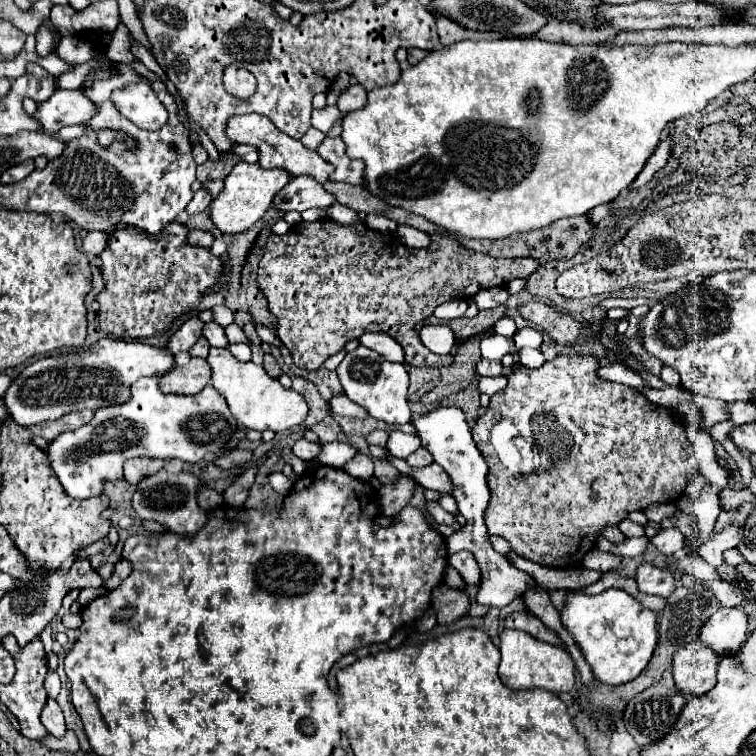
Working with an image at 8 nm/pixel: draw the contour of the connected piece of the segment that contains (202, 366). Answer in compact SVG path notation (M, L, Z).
M192 357L188 365L174 367L174 371L166 373L160 379L160 391L192 395L192 393L200 393L208 385L208 381L210 381L208 363L200 357Z

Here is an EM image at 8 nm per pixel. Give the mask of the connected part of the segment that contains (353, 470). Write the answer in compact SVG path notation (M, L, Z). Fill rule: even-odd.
M358 453L352 461L346 463L346 471L352 475L352 477L358 477L358 479L370 479L374 475L374 461L370 455L362 455Z

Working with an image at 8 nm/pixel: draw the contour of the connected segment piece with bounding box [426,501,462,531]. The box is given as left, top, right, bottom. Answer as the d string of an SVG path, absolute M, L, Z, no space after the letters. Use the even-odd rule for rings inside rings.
M428 501L428 505L426 505L426 509L428 509L428 513L432 513L434 515L434 519L436 519L436 523L440 523L440 525L446 525L446 527L450 527L452 531L462 531L462 525L450 515L450 513L446 513L438 503L432 503L432 501Z

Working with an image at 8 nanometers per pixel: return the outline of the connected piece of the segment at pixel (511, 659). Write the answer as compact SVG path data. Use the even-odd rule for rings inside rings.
M504 629L500 635L500 679L512 691L528 691L528 689L546 689L552 693L566 693L574 689L574 661L570 655L550 643L536 641L524 631Z

